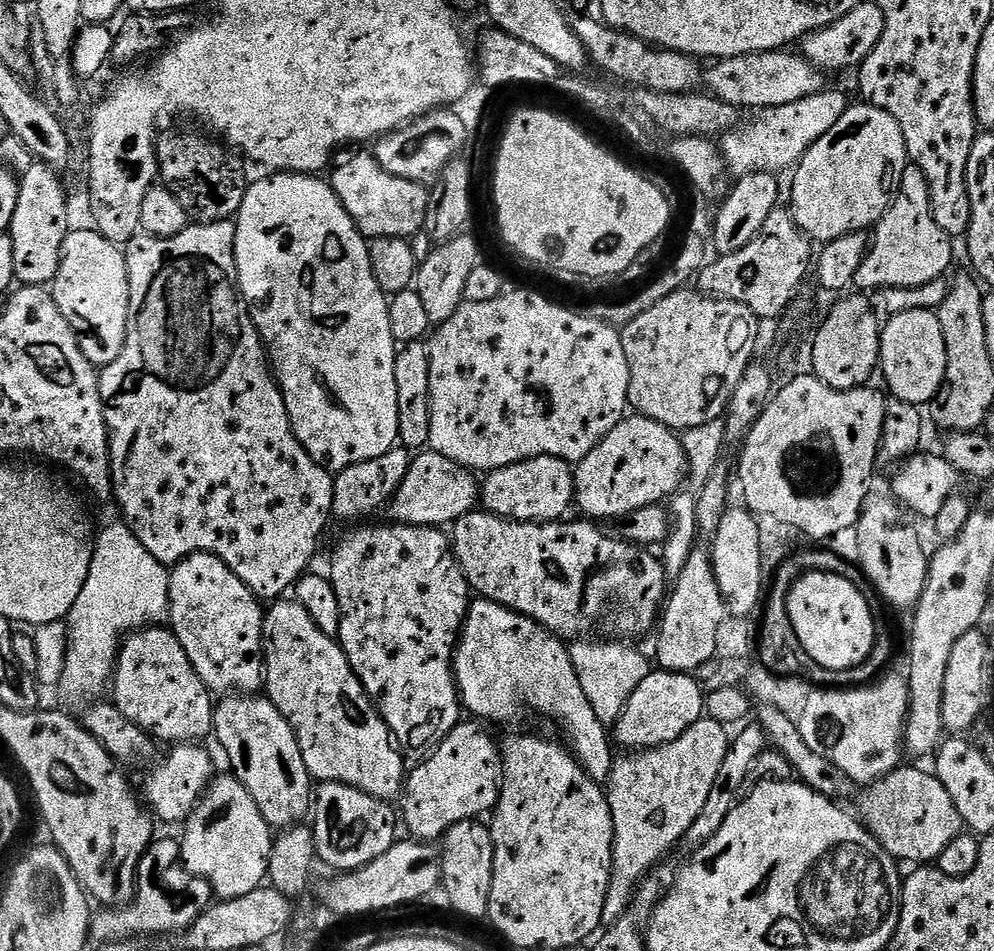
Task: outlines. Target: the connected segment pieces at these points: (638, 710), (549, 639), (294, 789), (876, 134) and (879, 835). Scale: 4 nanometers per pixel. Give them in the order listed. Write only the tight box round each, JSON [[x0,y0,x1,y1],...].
[[614,671,706,750],[452,598,615,783],[212,694,314,830],[790,102,909,245],[859,766,962,866]]

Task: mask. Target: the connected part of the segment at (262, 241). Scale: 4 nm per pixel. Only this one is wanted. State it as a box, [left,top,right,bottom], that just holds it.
[232,172,398,474]

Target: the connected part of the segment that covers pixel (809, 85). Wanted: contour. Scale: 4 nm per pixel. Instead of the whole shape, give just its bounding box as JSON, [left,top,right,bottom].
[706,50,826,110]

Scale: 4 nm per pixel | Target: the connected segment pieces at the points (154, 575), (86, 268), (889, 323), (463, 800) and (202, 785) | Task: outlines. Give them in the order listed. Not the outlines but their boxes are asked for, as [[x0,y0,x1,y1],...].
[[62,522,170,698],[50,232,130,366],[879,310,946,406],[398,722,502,842],[142,742,214,824]]

